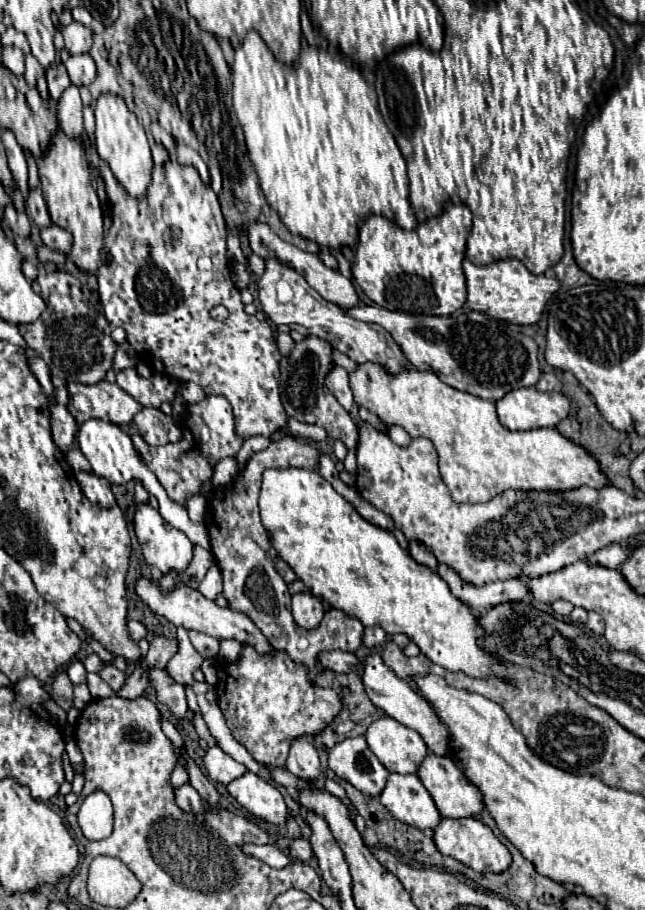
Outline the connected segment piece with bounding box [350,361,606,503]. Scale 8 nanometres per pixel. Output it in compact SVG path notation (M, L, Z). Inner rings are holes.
M368 361L358 365L350 373L350 389L354 393L354 403L376 413L388 427L400 425L410 437L426 437L434 443L440 463L440 477L450 489L450 495L456 503L486 503L506 489L556 491L576 489L582 485L600 489L602 485L606 485L606 477L594 457L590 457L590 453L586 453L586 449L582 449L580 445L574 445L572 441L562 437L556 429L508 431L500 425L492 401L484 401L446 385L434 371L402 369L402 373L394 375L384 365Z

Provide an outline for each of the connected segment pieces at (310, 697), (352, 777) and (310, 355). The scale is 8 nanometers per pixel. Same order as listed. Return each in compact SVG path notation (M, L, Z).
M244 647L240 661L222 665L218 679L216 695L228 729L234 739L264 765L284 767L290 743L304 733L316 735L342 709L338 693L314 685L308 671L296 665L284 651L276 651L276 657L270 657L256 653L252 647Z
M364 735L336 743L328 753L328 767L344 781L352 783L358 791L378 797L386 787L390 771L370 753Z
M304 337L300 343L296 343L294 351L288 357L282 357L280 363L280 397L282 405L288 413L288 417L320 425L326 429L326 433L334 439L342 437L342 427L338 425L338 413L344 411L342 405L336 401L336 397L326 389L324 379L332 367L332 349L324 339L318 337Z

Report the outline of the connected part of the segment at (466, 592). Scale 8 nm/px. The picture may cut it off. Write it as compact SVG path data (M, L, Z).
M440 565L438 575L448 583L450 593L460 599L464 605L468 605L472 611L488 611L490 607L498 603L508 601L522 601L528 595L526 583L522 579L506 579L506 581L494 581L484 587L474 587L466 581L462 581L450 567Z

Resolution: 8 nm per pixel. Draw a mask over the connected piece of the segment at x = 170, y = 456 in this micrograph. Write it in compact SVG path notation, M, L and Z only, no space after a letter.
M208 395L204 401L188 405L188 417L180 441L162 447L152 447L144 443L139 432L132 437L132 441L148 469L158 477L160 485L166 489L168 497L180 505L186 505L190 497L198 495L200 487L212 479L216 463L224 457L234 457L242 445L242 439L234 433L234 417L230 403L220 395Z

